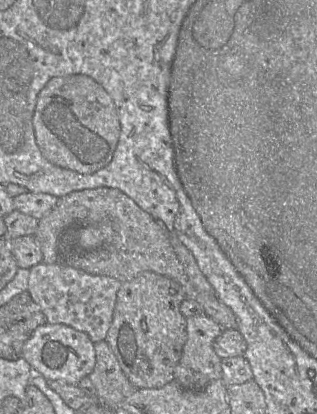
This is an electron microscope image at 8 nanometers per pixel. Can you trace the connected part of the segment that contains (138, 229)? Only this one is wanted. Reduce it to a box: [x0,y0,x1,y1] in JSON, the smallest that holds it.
[34,187,237,329]

